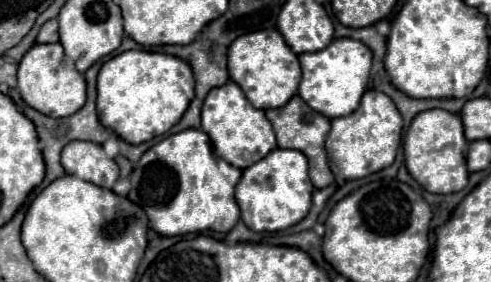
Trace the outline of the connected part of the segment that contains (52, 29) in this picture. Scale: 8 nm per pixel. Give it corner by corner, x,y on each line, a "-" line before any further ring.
50,19
42,25
36,43
58,43
58,21

